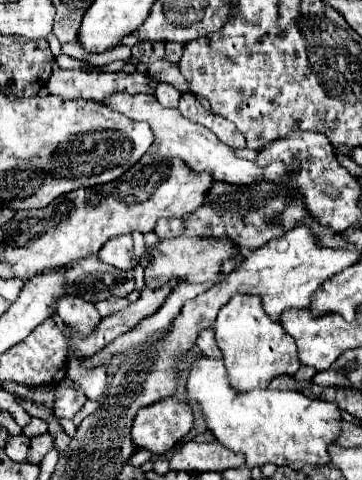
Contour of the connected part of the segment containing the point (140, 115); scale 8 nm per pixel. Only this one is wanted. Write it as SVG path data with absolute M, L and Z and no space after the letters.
M123 91L109 95L107 99L101 101L105 107L111 107L113 111L119 111L123 115L127 115L129 119L135 121L147 121L151 125L151 131L155 133L155 141L149 147L149 155L159 155L159 157L179 157L187 167L191 167L193 171L211 171L213 179L217 181L225 181L225 183L235 183L235 185L243 185L243 183L251 183L255 179L283 179L285 175L285 163L271 163L269 167L257 167L255 163L247 161L247 159L237 159L233 155L233 149L227 147L225 143L221 143L207 127L197 125L189 119L185 119L177 109L167 109L163 105L159 105L159 101L149 95L149 93L139 93L139 95L127 95Z

